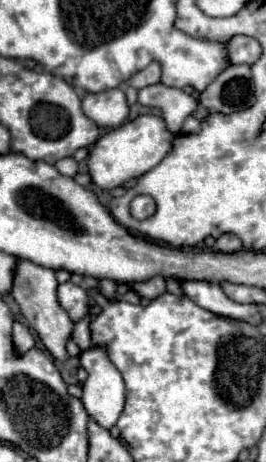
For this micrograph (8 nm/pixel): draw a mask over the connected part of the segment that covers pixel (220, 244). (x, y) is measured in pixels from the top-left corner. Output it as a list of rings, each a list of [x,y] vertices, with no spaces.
[[[224,233],[224,235],[220,235],[216,239],[214,249],[220,251],[220,253],[234,253],[234,251],[242,249],[242,241],[236,235],[232,235],[232,233]]]

